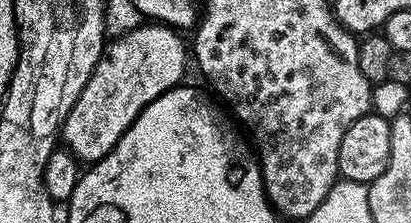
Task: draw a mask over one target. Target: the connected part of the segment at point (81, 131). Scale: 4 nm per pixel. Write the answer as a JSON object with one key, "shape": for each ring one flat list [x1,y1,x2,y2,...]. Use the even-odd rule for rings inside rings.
{"shape":[[143,24,128,34,123,34,115,43,108,45,103,51,103,57,95,66,95,72,91,75,89,84,77,96,77,104,69,112,69,116,63,121,61,142,64,147,70,149,76,159,83,164,99,162,121,140,121,136,137,120,139,113,148,106,157,96,169,92,174,86,184,81,183,73,189,66,189,46,182,42,180,31,162,24]]}

